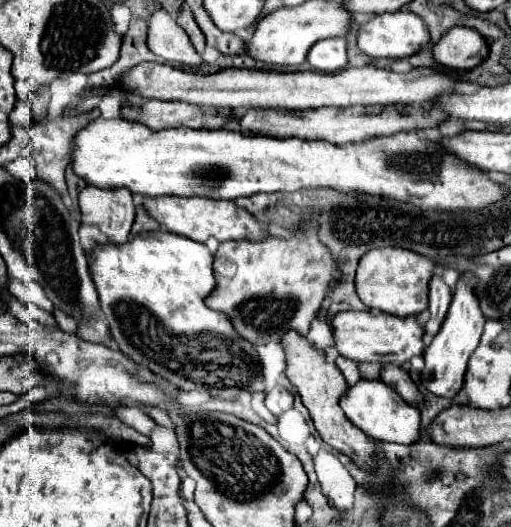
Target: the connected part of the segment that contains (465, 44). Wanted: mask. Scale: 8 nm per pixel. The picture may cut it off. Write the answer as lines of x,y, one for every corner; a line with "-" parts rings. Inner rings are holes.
452,27
434,47
434,57
448,69
468,71
490,53
486,39
470,27

